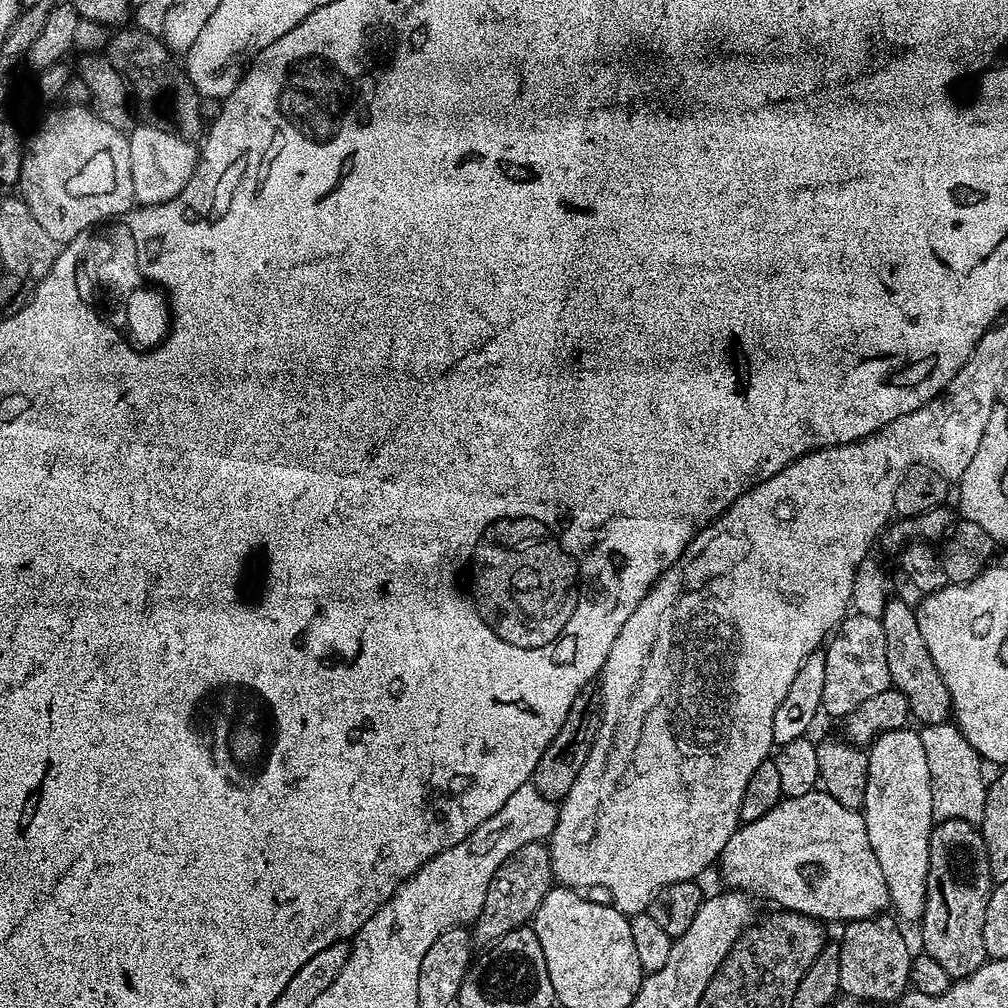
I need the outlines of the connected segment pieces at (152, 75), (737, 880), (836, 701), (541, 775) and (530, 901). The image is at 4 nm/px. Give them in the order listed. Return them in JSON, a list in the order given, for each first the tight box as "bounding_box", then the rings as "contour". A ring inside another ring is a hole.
[{"bounding_box":[106,26,206,142],"contour":[[[139,26],[121,27],[111,33],[106,49],[106,59],[117,68],[124,79],[128,81],[134,93],[134,104],[138,109],[141,121],[160,126],[165,123],[164,116],[169,120],[171,131],[177,133],[184,140],[193,142],[201,139],[206,128],[206,120],[200,117],[201,97],[196,87],[188,80],[187,75],[179,67],[167,68],[164,64],[155,64],[148,48],[161,47],[162,40],[157,33],[148,32]],[[172,123],[172,124],[171,124]],[[201,131],[201,132],[200,132]]]},{"bounding_box":[719,790,890,922],"contour":[[[823,790],[787,797],[780,800],[774,810],[762,814],[762,818],[754,818],[749,824],[741,823],[722,850],[719,868],[729,889],[773,900],[776,903],[773,905],[781,909],[813,916],[821,922],[865,920],[881,915],[890,904],[886,878],[882,866],[878,866],[878,858],[874,858],[874,846],[870,846],[863,815],[842,806],[842,802],[834,802]]]},{"bounding_box":[819,614,892,717],"contour":[[[859,614],[845,616],[831,633],[823,652],[822,679],[819,683],[822,686],[820,706],[825,717],[846,717],[858,710],[858,706],[866,702],[866,698],[882,694],[882,690],[892,684],[890,666],[886,666],[886,634],[879,619]]]},{"bounding_box":[531,686,600,801],"contour":[[[589,686],[574,698],[574,706],[570,706],[570,714],[566,714],[566,722],[554,734],[550,746],[538,758],[538,766],[534,770],[531,783],[535,784],[538,791],[546,798],[561,801],[564,795],[574,786],[574,778],[578,778],[578,770],[586,766],[586,758],[594,746],[594,738],[600,729],[600,690],[599,687]]]},{"bounding_box":[474,843,553,946],"contour":[[[547,843],[527,844],[514,850],[514,854],[510,854],[510,858],[502,862],[502,866],[496,871],[486,890],[486,902],[474,921],[475,943],[488,946],[510,934],[510,930],[525,927],[553,884],[552,863]]]}]

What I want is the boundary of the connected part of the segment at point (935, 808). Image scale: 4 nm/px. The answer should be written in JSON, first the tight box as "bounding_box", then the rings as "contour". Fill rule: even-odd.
{"bounding_box":[919,723,988,825],"contour":[[[955,723],[925,724],[919,729],[922,750],[926,750],[926,762],[930,766],[932,787],[932,814],[937,821],[965,820],[979,825],[986,810],[988,784],[980,769],[982,757],[966,742]]]}

